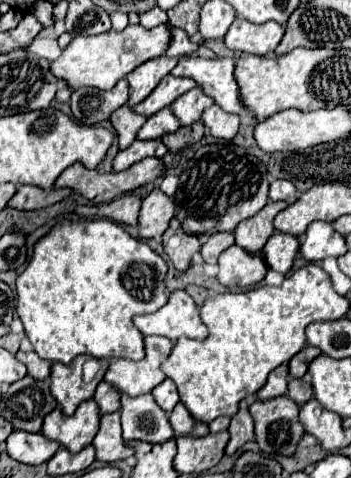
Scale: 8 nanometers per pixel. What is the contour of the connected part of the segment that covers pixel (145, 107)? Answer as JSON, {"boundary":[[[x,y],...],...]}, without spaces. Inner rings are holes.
{"boundary":[[[168,75],[160,81],[160,85],[152,91],[152,95],[148,95],[142,103],[138,103],[134,107],[136,113],[144,113],[146,117],[154,115],[156,111],[160,111],[162,107],[168,107],[176,97],[180,97],[182,93],[190,91],[192,87],[196,87],[192,83],[192,79],[184,79],[184,77],[174,77],[174,75]]]}

